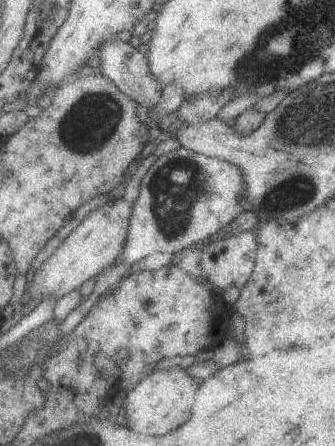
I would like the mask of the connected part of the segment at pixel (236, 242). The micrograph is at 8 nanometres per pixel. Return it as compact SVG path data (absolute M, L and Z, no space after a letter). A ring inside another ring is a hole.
M244 230L219 241L208 242L202 252L202 272L214 287L244 288L257 263L257 232Z

